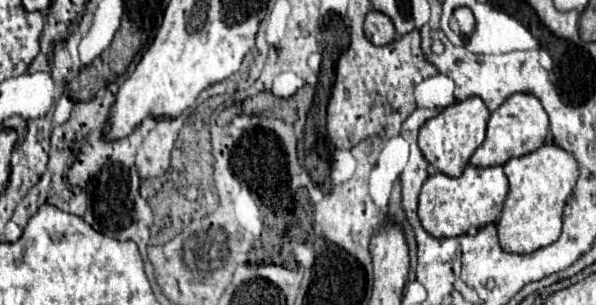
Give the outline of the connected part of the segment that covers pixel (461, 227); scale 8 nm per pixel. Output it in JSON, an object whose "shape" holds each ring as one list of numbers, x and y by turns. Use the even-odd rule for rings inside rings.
{"shape":[[471,167,463,171,461,177,447,177,443,173,427,177,419,193,419,221,423,229,437,239,457,237,469,229,481,229,499,219,505,197,507,197,507,177,503,167]]}

